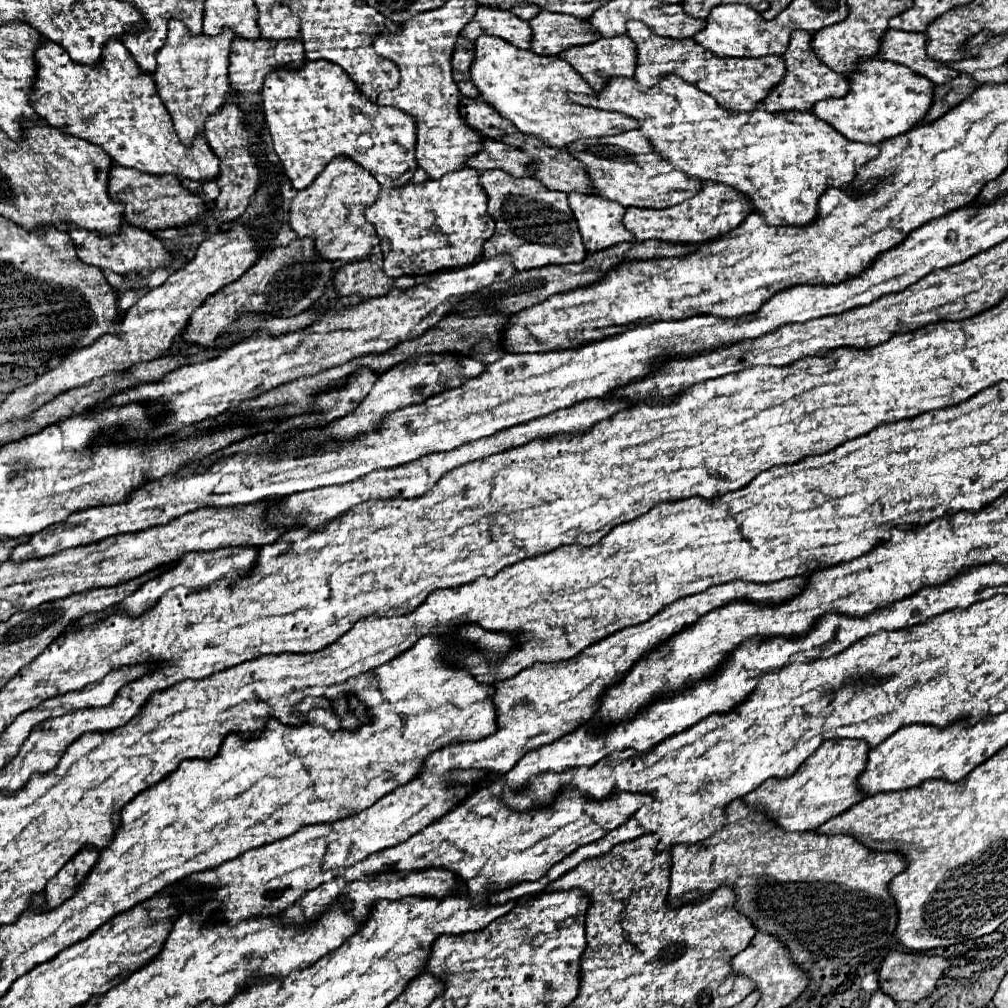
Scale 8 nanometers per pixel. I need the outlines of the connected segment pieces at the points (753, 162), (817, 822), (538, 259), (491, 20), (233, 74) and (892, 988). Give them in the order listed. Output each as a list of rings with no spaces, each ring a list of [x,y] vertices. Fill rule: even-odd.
[[[618,77],[610,79],[610,83],[594,93],[594,95],[578,95],[570,93],[572,103],[618,111],[638,119],[640,133],[650,141],[652,151],[672,163],[672,167],[684,171],[688,177],[698,177],[702,181],[726,183],[742,195],[750,199],[752,211],[762,215],[770,225],[808,225],[816,217],[816,203],[822,191],[828,187],[848,187],[854,179],[854,173],[860,165],[878,157],[878,145],[866,145],[858,141],[850,141],[840,135],[832,125],[818,119],[812,113],[800,111],[780,111],[768,113],[764,109],[754,109],[748,113],[728,113],[718,107],[718,103],[702,93],[698,87],[686,83],[680,77],[662,77],[658,85],[646,89],[638,85],[634,79]]]
[[[836,739],[826,741],[814,755],[810,755],[798,773],[786,779],[768,779],[750,795],[744,795],[742,801],[774,821],[784,831],[810,831],[826,823],[830,817],[844,813],[854,803],[862,801],[864,795],[858,791],[856,777],[866,767],[868,745],[858,739]]]
[[[488,169],[480,177],[480,185],[488,195],[488,213],[490,215],[508,215],[508,229],[496,231],[484,243],[484,259],[508,253],[514,259],[518,271],[536,269],[544,265],[566,265],[578,263],[586,257],[582,237],[578,233],[576,219],[568,207],[568,195],[562,191],[550,191],[532,177],[514,177],[506,171]]]
[[[478,7],[474,19],[462,29],[462,37],[474,41],[480,35],[496,35],[518,49],[530,49],[530,27],[512,11],[498,7]]]
[[[238,35],[232,41],[230,47],[230,85],[234,91],[238,91],[238,103],[242,109],[252,109],[260,103],[258,91],[262,89],[264,77],[276,69],[276,67],[300,67],[304,63],[304,47],[300,39],[282,39],[282,41],[270,41],[264,37],[258,39],[238,39]]]
[[[890,951],[884,959],[882,965],[878,969],[878,983],[880,983],[880,991],[890,995],[896,1003],[902,1001],[912,1001],[918,1003],[920,999],[928,997],[934,987],[936,981],[942,977],[944,969],[948,967],[948,961],[936,955],[920,955],[920,953],[912,953],[912,951]]]

